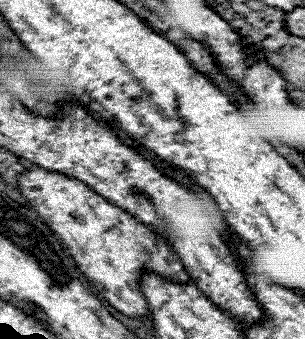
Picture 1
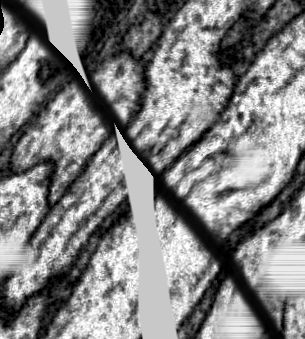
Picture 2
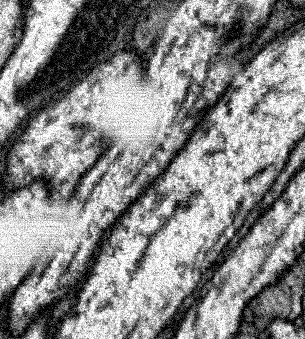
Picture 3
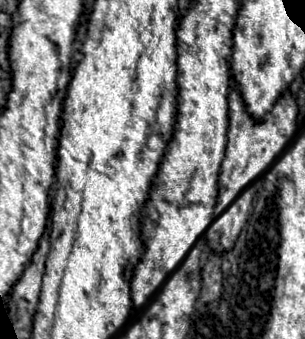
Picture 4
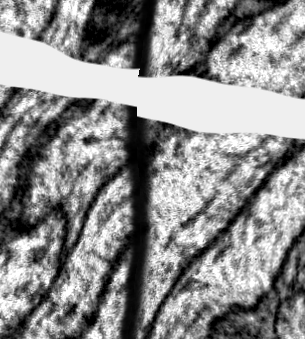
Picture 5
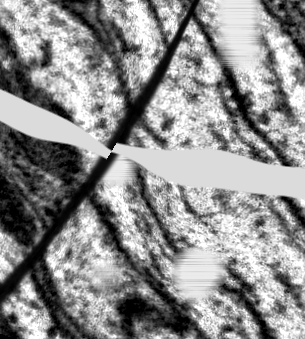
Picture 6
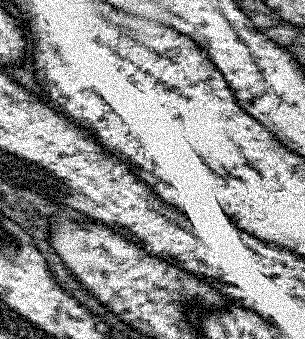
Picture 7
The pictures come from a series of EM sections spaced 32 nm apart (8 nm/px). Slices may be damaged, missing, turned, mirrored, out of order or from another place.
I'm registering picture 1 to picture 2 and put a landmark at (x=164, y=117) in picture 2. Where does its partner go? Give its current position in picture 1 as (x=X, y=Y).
(x=93, y=165)

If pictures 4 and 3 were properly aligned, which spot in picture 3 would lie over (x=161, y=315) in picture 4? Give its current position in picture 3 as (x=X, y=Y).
(x=195, y=23)

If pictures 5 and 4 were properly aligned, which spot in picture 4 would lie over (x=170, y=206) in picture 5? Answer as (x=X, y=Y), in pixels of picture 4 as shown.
(x=108, y=180)

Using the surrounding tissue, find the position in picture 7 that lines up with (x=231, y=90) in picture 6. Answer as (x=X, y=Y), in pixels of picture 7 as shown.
(x=221, y=83)

